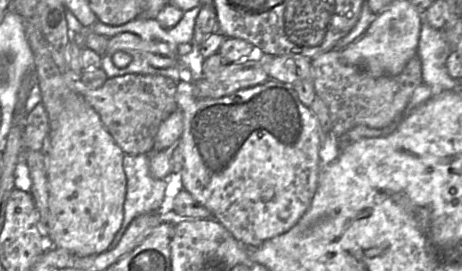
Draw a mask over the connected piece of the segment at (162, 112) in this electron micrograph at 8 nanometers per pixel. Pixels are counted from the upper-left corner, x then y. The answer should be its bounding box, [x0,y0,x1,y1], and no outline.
[82,74,178,155]

